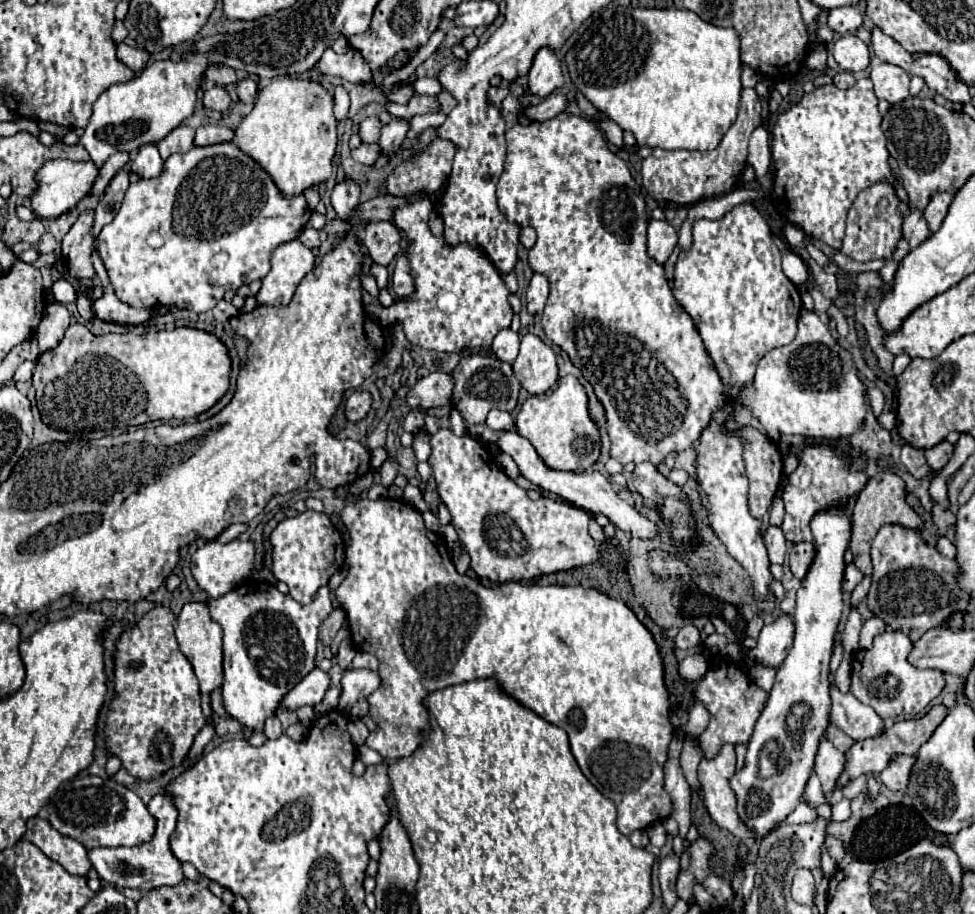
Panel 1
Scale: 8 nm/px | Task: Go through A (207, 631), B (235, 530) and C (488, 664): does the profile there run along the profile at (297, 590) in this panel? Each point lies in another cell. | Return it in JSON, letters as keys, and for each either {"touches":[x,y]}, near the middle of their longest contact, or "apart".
{"A":"apart","B":"apart","C":{"touches":[344,553]}}

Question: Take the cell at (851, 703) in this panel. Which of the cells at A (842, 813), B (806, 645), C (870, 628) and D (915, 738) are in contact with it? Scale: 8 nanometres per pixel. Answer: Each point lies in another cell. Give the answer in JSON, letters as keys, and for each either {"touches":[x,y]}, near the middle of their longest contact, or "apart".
{"A":"apart","B":{"touches":[830,704]},"C":"apart","D":{"touches":[873,736]}}

